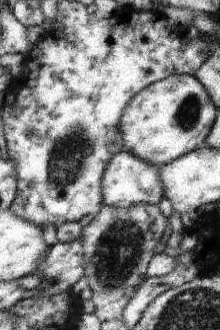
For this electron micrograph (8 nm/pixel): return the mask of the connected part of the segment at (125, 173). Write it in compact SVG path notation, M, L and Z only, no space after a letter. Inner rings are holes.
M122 149L114 155L113 161L106 167L105 177L102 179L103 199L105 205L118 208L139 206L142 203L156 205L163 199L163 182L161 167L147 163L139 156Z

